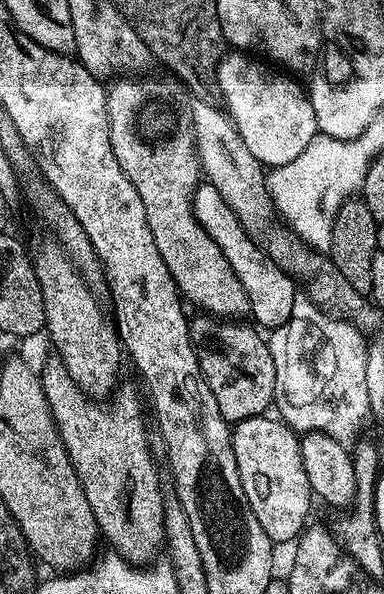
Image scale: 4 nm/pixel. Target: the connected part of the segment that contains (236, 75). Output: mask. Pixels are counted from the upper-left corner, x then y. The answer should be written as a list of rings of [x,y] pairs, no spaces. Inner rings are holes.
[[[244,52],[228,53],[225,53],[221,57],[220,63],[216,65],[214,79],[215,89],[218,94],[220,90],[221,96],[224,97],[222,106],[228,119],[238,132],[238,136],[242,136],[242,144],[246,144],[246,148],[250,148],[250,156],[257,158],[261,166],[271,168],[290,164],[290,160],[294,160],[294,156],[298,156],[298,152],[302,148],[302,137],[300,138],[301,83],[295,77],[273,68],[267,61],[261,60],[259,57],[249,56]]]

